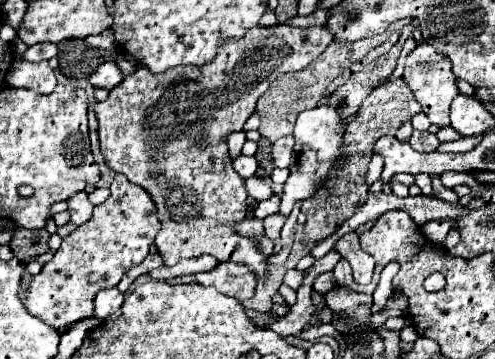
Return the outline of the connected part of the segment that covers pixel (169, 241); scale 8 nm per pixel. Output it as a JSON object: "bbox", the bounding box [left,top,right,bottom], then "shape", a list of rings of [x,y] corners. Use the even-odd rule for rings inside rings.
{"bbox":[95,26,333,280],"shape":[[[273,26],[273,28],[251,28],[241,40],[229,40],[219,48],[219,54],[201,68],[181,66],[175,72],[163,72],[153,76],[145,68],[133,72],[117,88],[113,88],[107,100],[95,104],[99,120],[99,142],[105,164],[119,174],[125,174],[129,182],[145,188],[155,202],[157,218],[161,220],[161,232],[155,238],[157,250],[165,266],[175,266],[183,258],[197,258],[209,254],[219,262],[231,260],[249,266],[257,280],[265,278],[267,262],[253,240],[245,240],[233,232],[233,224],[243,220],[247,214],[247,192],[243,178],[233,170],[227,152],[227,136],[241,132],[247,118],[255,112],[257,98],[269,88],[269,84],[285,72],[303,70],[313,62],[329,44],[333,34],[329,28],[295,28],[295,26]]]}

